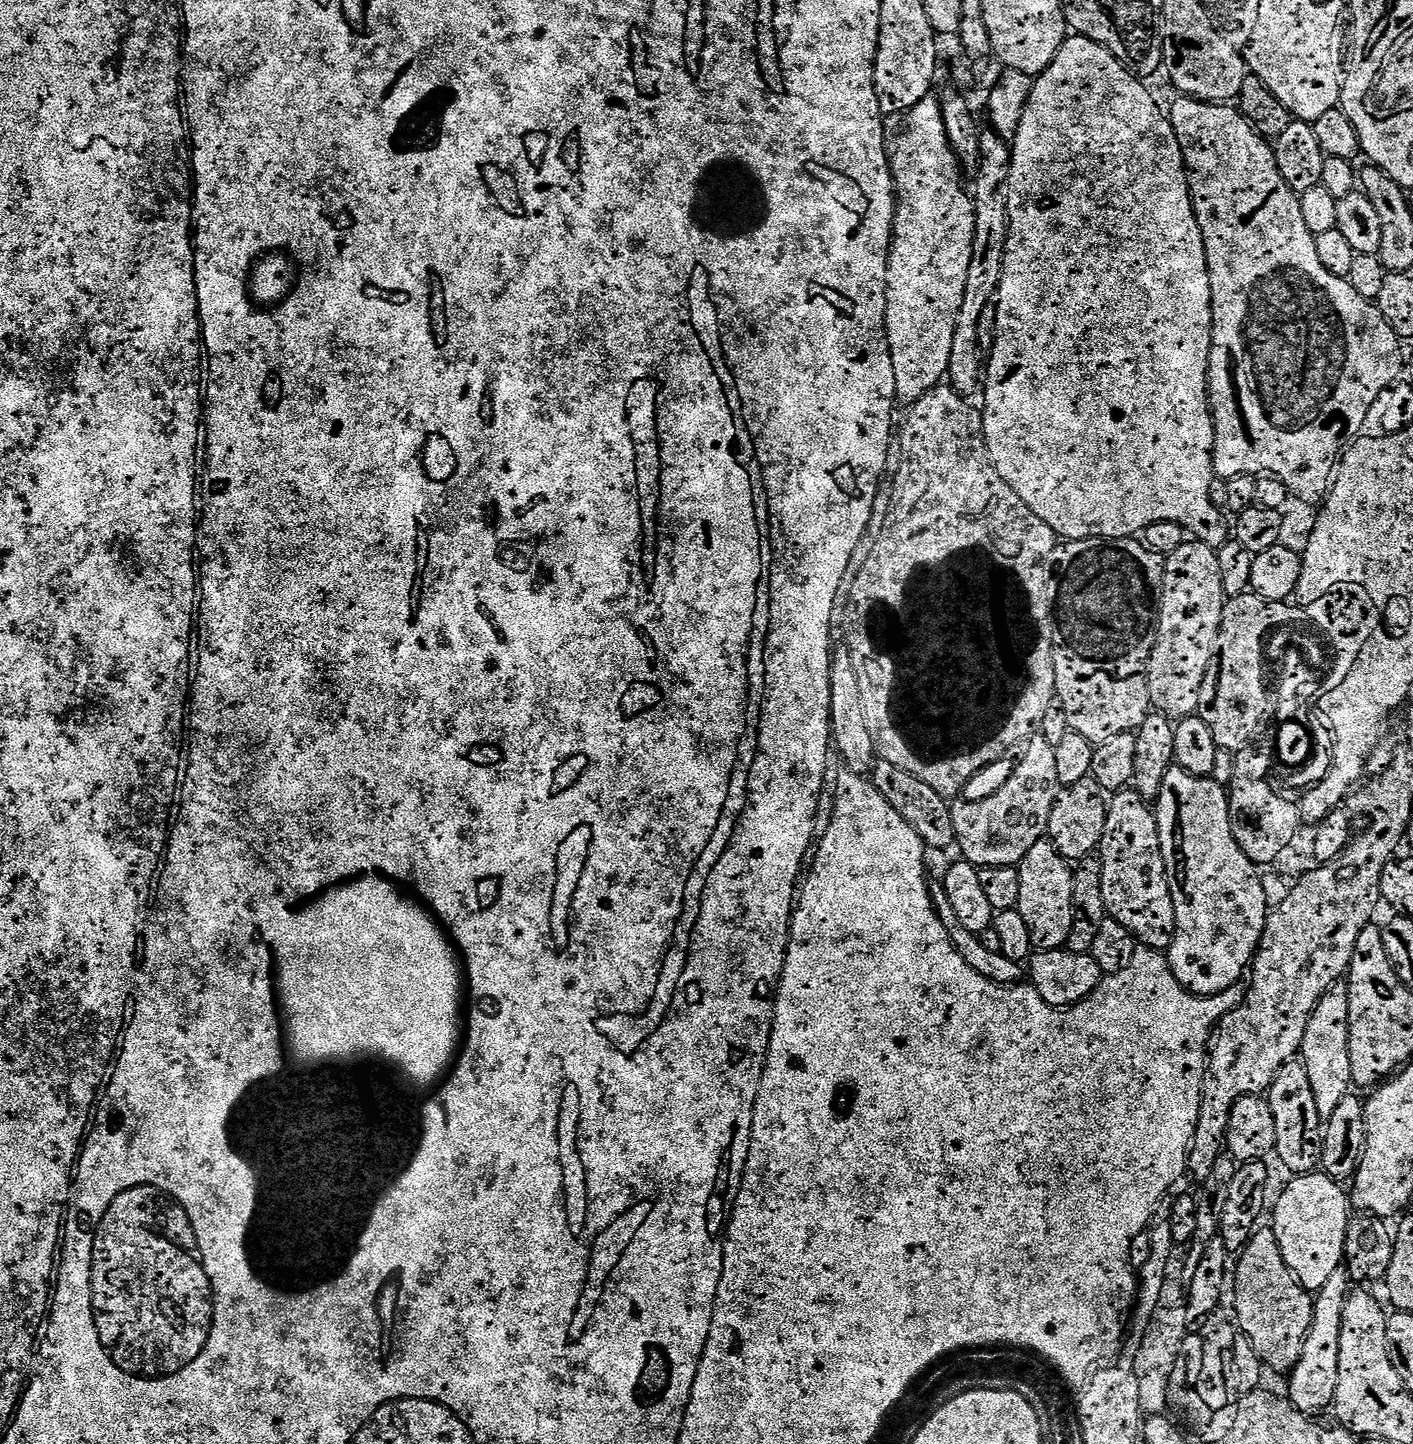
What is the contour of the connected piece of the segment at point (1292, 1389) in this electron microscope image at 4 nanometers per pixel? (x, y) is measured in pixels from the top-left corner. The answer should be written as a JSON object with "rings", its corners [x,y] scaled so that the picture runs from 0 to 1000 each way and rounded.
{"rings":[[[950,877],[944,880],[938,891],[936,891],[936,893],[931,895],[929,902],[929,918],[920,942],[911,954],[911,969],[921,979],[932,979],[931,978],[936,977],[936,975],[943,974],[947,963],[947,932],[950,927],[950,907],[953,907],[955,897],[955,887]]]}

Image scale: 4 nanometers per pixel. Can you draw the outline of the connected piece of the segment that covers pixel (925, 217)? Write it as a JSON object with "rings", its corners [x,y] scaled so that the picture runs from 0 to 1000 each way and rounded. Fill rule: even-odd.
{"rings":[[[665,69],[650,71],[640,83],[643,84],[640,86],[640,92],[635,96],[634,103],[632,102],[630,105],[631,126],[634,128],[634,150],[627,187],[626,228],[628,232],[630,248],[633,251],[634,276],[638,280],[645,281],[660,271],[671,260],[676,223],[681,214],[684,193],[686,192],[689,175],[691,142],[686,131],[685,133],[682,131],[679,111],[669,94]]]}

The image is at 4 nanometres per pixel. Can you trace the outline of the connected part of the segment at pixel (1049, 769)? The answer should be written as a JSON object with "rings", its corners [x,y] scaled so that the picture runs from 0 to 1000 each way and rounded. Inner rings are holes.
{"rings":[[[734,508],[727,513],[725,519],[725,524],[720,528],[719,533],[706,548],[694,554],[682,555],[682,553],[679,553],[674,557],[677,584],[682,589],[680,590],[682,595],[693,602],[721,599],[729,586],[740,581],[743,561],[751,545],[746,528],[746,515],[739,508]]]}

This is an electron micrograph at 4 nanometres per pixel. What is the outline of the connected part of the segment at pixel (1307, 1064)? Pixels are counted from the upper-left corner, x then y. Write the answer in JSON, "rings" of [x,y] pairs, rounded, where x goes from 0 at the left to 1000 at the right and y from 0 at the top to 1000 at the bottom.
{"rings":[[[946,680],[941,684],[929,701],[927,708],[924,711],[924,716],[921,719],[919,731],[921,732],[923,740],[927,744],[927,752],[930,755],[930,764],[933,766],[935,776],[939,777],[941,771],[947,767],[947,763],[955,758],[958,753],[955,744],[955,694],[954,693],[954,682]]]}

